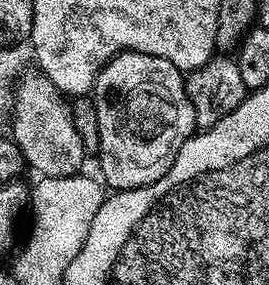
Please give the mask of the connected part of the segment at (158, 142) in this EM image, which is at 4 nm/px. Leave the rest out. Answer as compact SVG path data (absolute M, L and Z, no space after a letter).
M121 52L101 67L91 95L99 118L99 176L110 189L142 188L163 178L183 142L198 131L185 79L167 58L138 52Z

